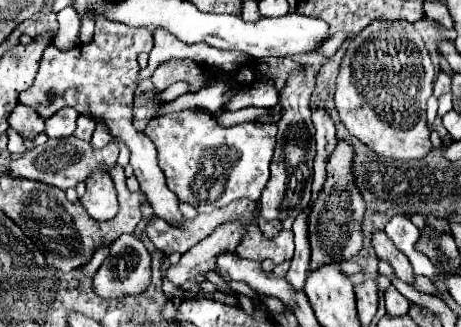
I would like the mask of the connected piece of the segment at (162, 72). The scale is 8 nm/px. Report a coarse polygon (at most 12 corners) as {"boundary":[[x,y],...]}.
{"boundary":[[168,59],[152,75],[154,91],[176,81],[198,93],[214,73],[194,59]]}

